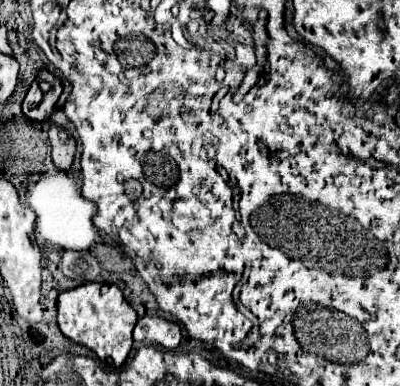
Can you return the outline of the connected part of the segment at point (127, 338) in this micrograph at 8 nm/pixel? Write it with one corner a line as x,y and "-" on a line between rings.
85,283
75,289
69,289
57,299
57,321
61,333
85,347
89,347
105,367
119,369
131,351
131,331
137,323
135,309
125,301
117,285
109,285
101,295
101,283

